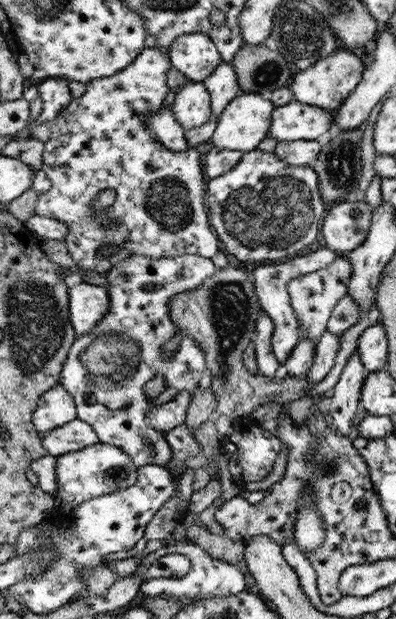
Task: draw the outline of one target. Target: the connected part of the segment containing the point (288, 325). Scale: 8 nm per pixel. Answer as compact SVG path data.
M320 246L307 253L307 256L295 257L295 260L276 262L271 265L253 265L250 267L259 307L273 320L272 350L277 363L281 367L290 359L294 349L298 347L298 343L303 339L304 335L304 330L299 330L298 314L295 313L293 302L290 301L290 282L312 272L319 271L322 268L329 267L331 263L335 262L335 259L337 259L337 254L335 254L334 249Z

